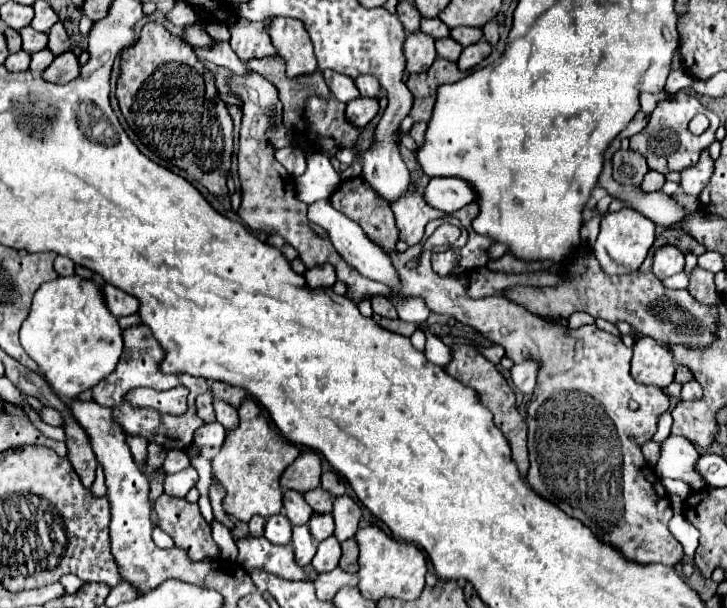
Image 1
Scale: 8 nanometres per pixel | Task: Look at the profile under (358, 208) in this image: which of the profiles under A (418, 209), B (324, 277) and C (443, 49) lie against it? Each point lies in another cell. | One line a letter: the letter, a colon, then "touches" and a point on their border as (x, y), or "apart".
A: touches (394, 220)
B: apart
C: apart

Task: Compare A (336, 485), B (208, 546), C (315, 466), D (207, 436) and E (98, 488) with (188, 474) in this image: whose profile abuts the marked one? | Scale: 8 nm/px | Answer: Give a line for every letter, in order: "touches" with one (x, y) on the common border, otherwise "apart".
A: apart
B: touches (173, 495)
C: apart
D: apart
E: apart

